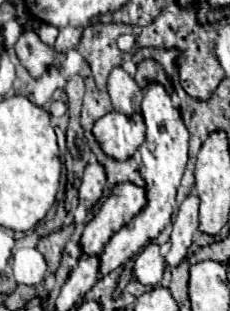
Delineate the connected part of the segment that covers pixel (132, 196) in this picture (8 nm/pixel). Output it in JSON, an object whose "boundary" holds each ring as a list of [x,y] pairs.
{"boundary":[[[119,183],[111,189],[111,195],[105,199],[95,217],[85,225],[81,235],[81,249],[87,255],[101,255],[103,247],[115,231],[119,231],[133,215],[145,205],[145,189],[133,183]]]}

